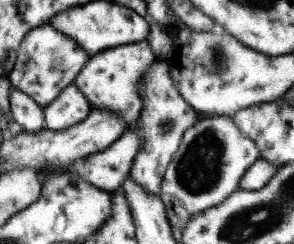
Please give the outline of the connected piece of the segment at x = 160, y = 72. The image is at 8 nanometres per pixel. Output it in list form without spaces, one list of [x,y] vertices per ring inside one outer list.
[[[165,60],[153,62],[141,80],[139,92],[142,95],[143,106],[133,127],[139,133],[141,148],[133,158],[130,176],[133,182],[137,182],[149,194],[160,196],[165,171],[181,144],[183,133],[197,122],[201,114],[181,97]]]

